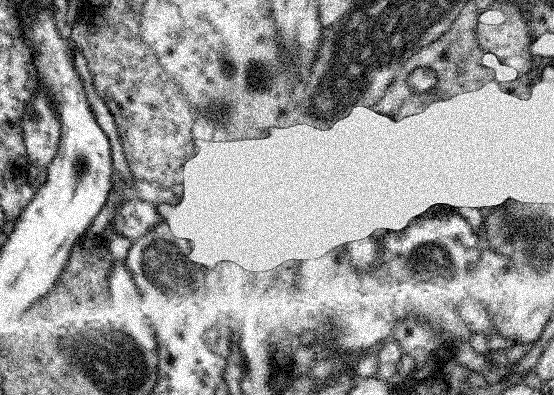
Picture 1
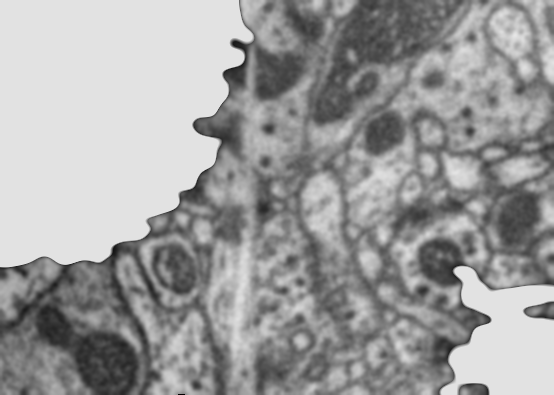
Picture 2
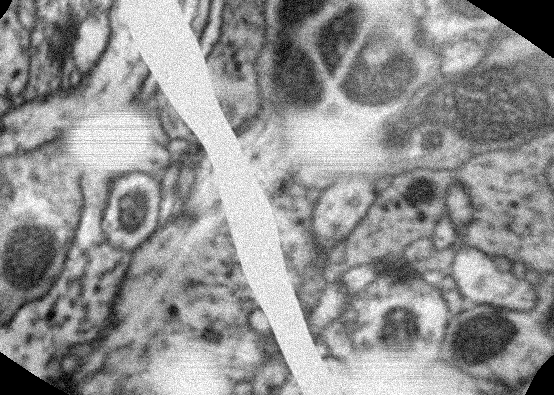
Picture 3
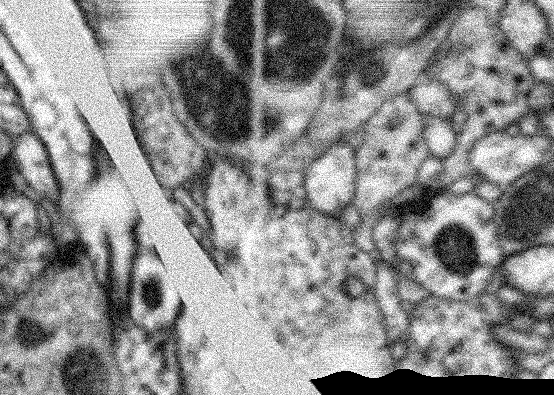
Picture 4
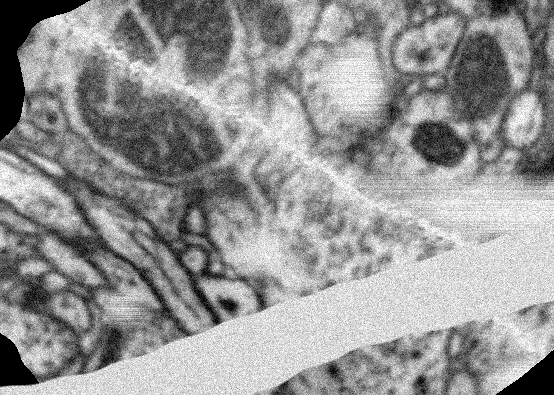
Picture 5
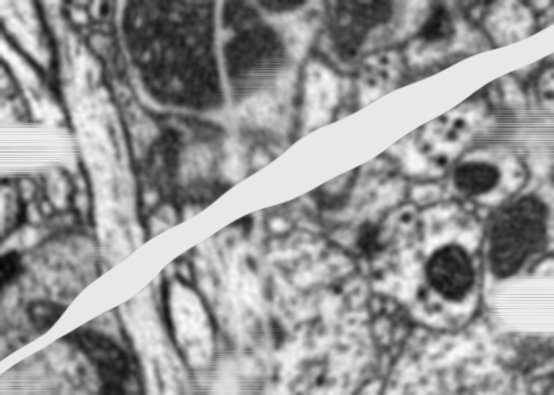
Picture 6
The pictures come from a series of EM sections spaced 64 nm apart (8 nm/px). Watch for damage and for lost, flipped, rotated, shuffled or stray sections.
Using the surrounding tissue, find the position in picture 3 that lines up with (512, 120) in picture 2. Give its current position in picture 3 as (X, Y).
(537, 250)

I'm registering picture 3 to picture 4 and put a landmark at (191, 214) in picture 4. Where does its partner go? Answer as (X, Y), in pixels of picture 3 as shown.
(170, 171)

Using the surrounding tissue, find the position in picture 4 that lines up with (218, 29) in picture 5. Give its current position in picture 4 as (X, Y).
(317, 48)

